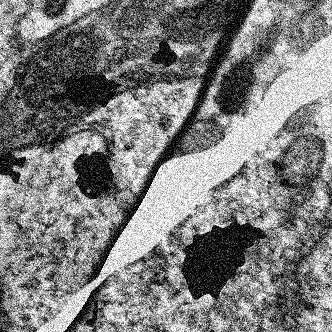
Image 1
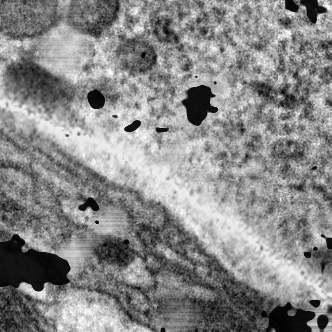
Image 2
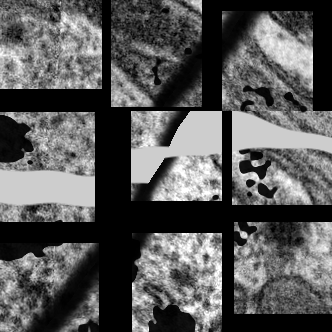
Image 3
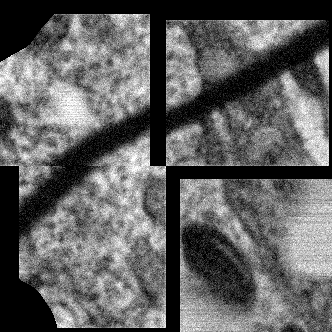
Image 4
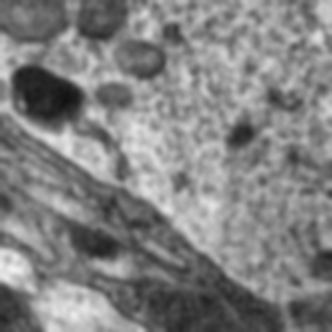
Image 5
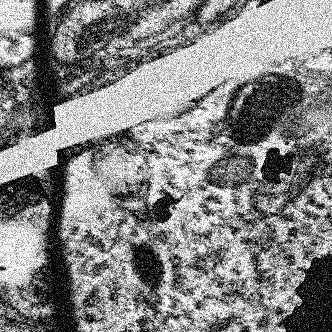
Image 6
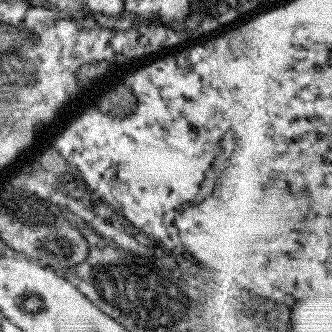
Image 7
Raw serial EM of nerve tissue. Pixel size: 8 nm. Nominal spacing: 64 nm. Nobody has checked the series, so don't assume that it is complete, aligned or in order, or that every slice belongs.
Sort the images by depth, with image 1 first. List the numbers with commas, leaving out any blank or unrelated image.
1, 7, 4, 6, 5, 2, 3

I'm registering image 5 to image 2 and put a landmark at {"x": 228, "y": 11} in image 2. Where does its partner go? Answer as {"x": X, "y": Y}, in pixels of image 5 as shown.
{"x": 237, "y": 15}

